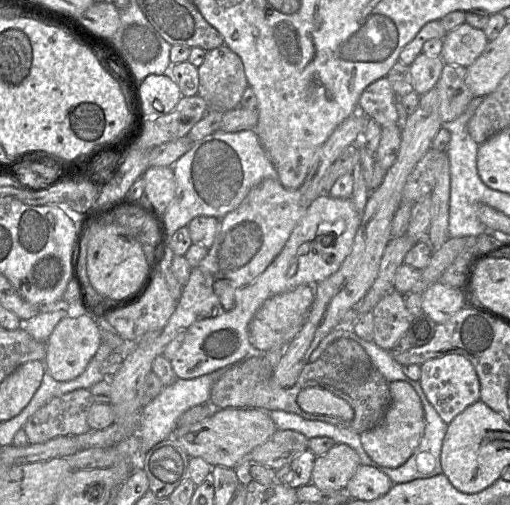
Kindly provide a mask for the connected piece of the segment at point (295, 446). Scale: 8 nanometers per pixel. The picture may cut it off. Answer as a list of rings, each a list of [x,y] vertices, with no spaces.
[[[277,430],[264,444],[254,448],[246,463],[258,463],[277,471],[308,450],[309,439],[294,430]]]

